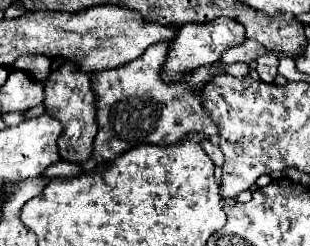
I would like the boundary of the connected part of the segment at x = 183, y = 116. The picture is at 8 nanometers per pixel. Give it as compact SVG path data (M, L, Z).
M171 41L153 43L139 59L133 59L131 63L123 67L93 73L95 75L93 91L97 95L97 125L99 125L99 133L95 137L93 155L91 155L95 163L109 163L117 155L125 153L127 149L145 145L145 143L171 145L187 137L187 133L197 131L205 137L203 149L211 157L211 161L217 167L223 165L221 149L209 143L209 137L217 135L219 127L203 107L203 87L217 75L247 77L249 65L247 63L233 63L233 65L211 63L209 69L197 67L193 73L187 73L181 81L167 83L161 79L161 69L165 65L169 47L171 47Z

